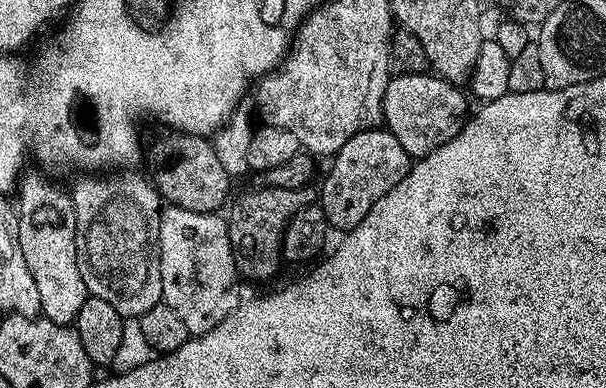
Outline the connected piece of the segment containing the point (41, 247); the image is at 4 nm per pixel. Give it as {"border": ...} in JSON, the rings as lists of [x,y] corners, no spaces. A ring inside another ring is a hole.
{"border":[[[46,176],[25,177],[17,191],[19,196],[16,215],[20,250],[24,250],[24,262],[32,270],[36,290],[40,294],[41,315],[54,324],[73,325],[88,295],[84,278],[78,265],[78,215],[74,198]]]}

